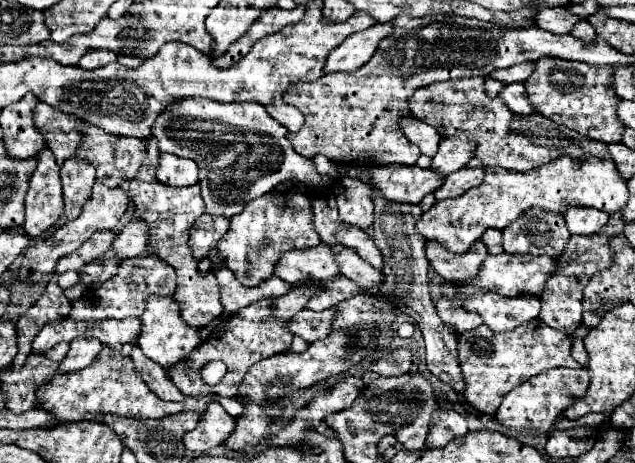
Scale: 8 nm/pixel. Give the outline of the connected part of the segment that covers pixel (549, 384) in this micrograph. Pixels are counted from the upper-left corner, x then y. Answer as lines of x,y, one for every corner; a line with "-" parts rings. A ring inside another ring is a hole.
549,369
533,379
517,385
509,395
505,395
499,411
497,421
513,431
527,433
527,435
547,435
555,423
555,419
569,409
575,399
583,397
589,387
589,371
587,369

